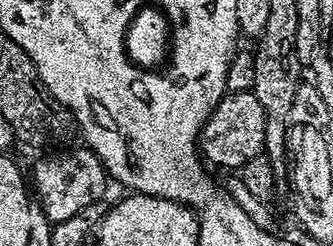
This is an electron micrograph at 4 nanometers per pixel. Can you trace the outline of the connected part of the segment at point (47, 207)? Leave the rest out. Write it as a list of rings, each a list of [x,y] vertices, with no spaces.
[[[64,147],[61,149],[53,150],[50,155],[40,158],[32,173],[34,183],[32,187],[36,196],[38,195],[37,202],[43,212],[47,215],[48,220],[53,224],[70,219],[70,216],[76,215],[83,207],[90,206],[99,202],[102,198],[101,195],[106,189],[108,184],[108,176],[104,169],[104,165],[98,159],[91,149],[87,147],[79,147],[80,149],[68,149],[72,147]]]

